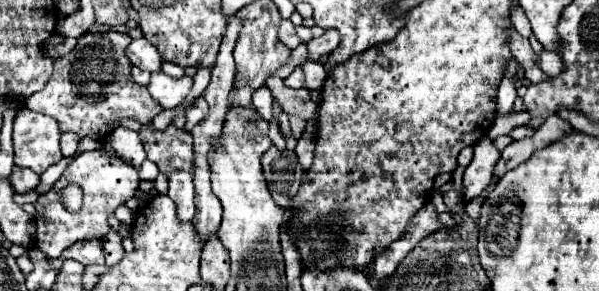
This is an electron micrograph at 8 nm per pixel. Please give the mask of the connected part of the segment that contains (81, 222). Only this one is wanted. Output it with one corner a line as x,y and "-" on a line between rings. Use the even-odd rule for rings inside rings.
106,149
78,155
76,159
70,161
66,171
58,179
58,183
48,193
40,195
38,201
34,203
36,205
34,219
36,219
36,245
38,245
38,249
44,251
48,257
56,259
58,255
62,255
62,251
66,247
70,247
72,243
76,243
80,239
106,237
106,233
110,231
108,217
116,211
116,207
124,205
130,197
134,197
138,183
140,183
138,171
-
72,183
78,185
84,195
82,209
78,213
68,213
60,201
60,191

